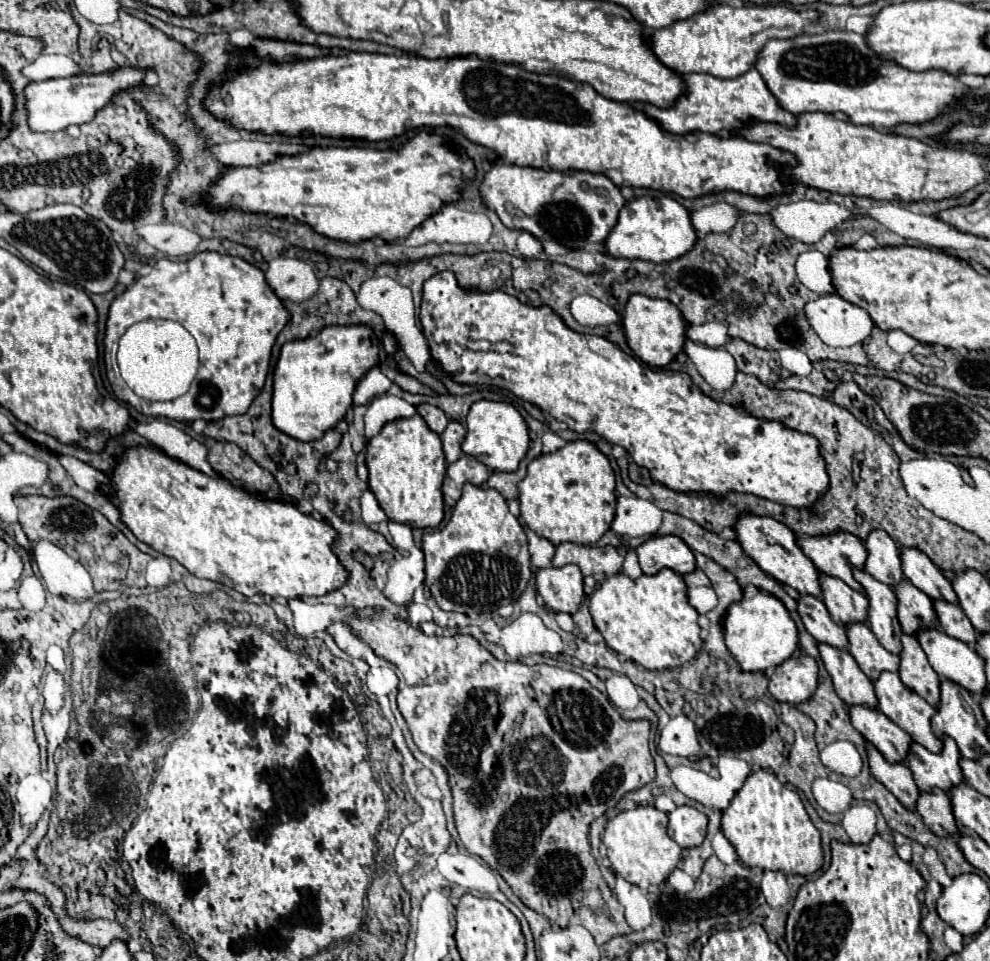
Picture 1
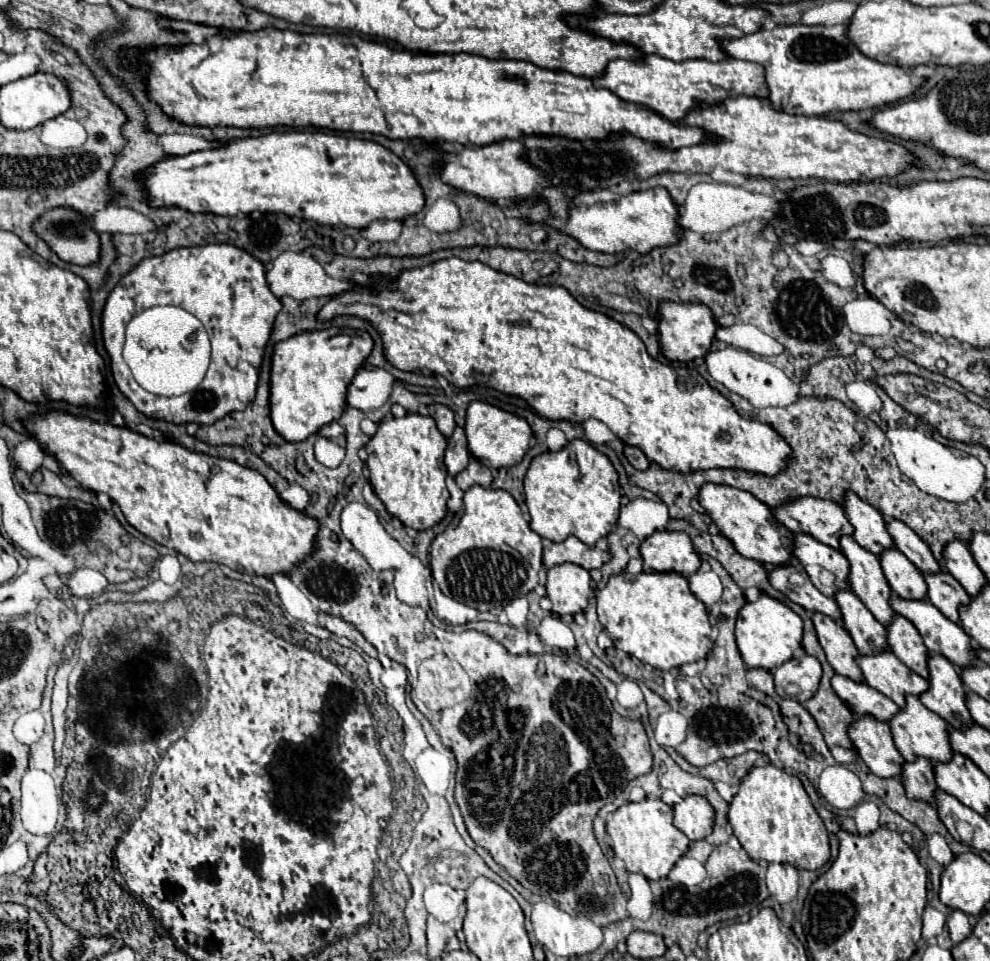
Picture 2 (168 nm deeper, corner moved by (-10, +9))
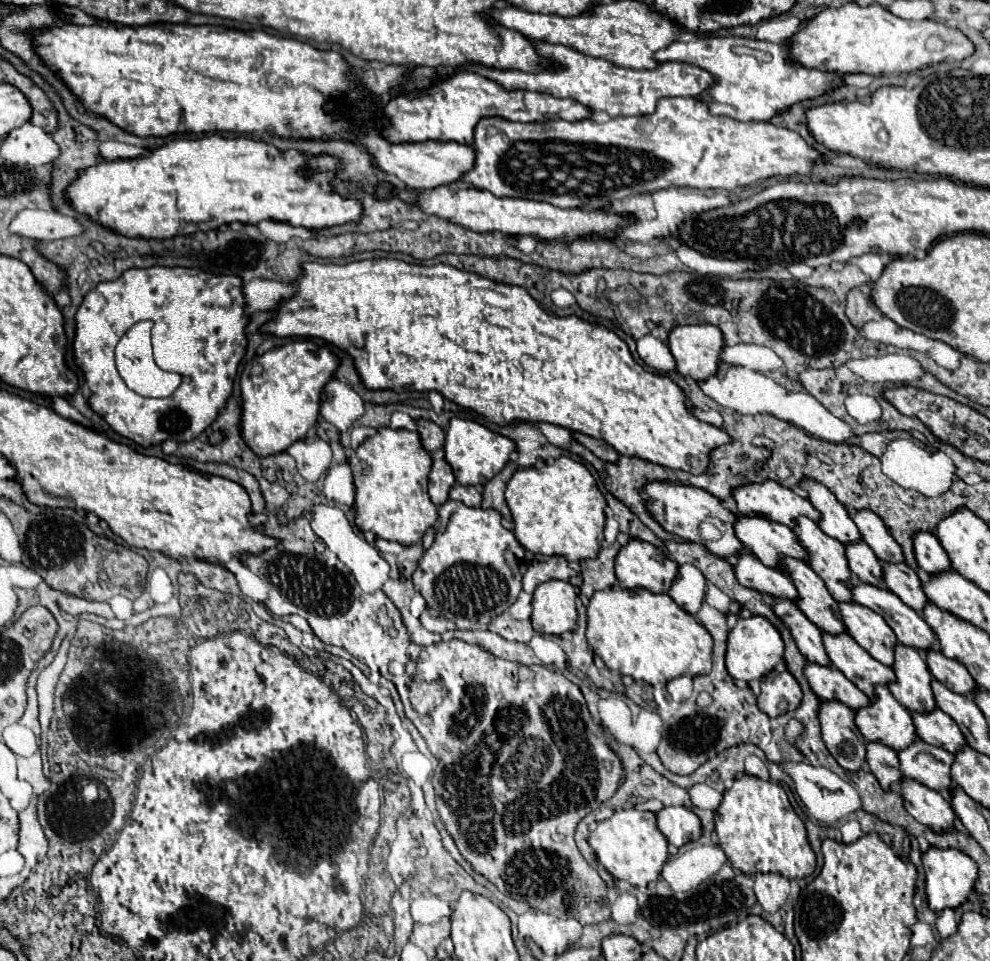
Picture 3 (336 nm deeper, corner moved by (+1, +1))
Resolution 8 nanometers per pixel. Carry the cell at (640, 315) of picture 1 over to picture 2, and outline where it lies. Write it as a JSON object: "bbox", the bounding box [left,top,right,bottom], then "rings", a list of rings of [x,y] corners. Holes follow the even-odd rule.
{"bbox":[658,301,718,363],"rings":[[[664,301],[660,305],[660,321],[658,321],[658,339],[662,345],[664,355],[670,361],[680,361],[680,363],[692,363],[698,357],[706,357],[706,353],[712,347],[714,333],[718,329],[716,317],[710,311],[710,307],[702,303],[672,303]]]}

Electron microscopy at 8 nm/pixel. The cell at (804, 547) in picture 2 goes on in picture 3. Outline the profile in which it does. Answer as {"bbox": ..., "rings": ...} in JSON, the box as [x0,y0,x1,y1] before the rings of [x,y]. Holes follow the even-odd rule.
{"bbox":[735,515,807,569],"rings":[[[737,515],[735,535],[767,567],[781,569],[783,557],[807,561],[807,549],[799,545],[795,533],[787,525],[769,521],[765,517]]]}

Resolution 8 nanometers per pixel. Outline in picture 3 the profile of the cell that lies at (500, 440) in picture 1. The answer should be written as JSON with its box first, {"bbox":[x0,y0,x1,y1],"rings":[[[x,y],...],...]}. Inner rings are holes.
{"bbox":[445,417,515,485],"rings":[[[453,417],[449,423],[447,439],[445,439],[445,459],[453,467],[455,479],[461,485],[483,485],[483,483],[487,483],[491,477],[495,477],[505,467],[513,449],[515,449],[515,443],[509,437],[493,433],[491,429],[479,425],[477,421]]]}

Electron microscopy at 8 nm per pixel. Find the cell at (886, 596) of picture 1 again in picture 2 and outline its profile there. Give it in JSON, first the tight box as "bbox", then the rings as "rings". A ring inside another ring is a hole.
{"bbox":[840,535,894,625],"rings":[[[850,535],[840,537],[840,553],[850,563],[850,589],[882,625],[890,623],[890,617],[894,615],[894,609],[890,609],[888,603],[892,589],[890,585],[886,585],[886,577],[882,577],[878,557],[862,549]]]}

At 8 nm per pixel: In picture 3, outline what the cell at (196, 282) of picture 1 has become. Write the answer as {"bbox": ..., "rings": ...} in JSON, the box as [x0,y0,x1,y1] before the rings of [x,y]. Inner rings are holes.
{"bbox":[75,267,249,447],"rings":[[[151,267],[151,269],[129,269],[115,281],[99,283],[91,293],[87,293],[83,305],[79,307],[77,335],[75,335],[75,363],[81,367],[85,381],[91,389],[89,405],[95,413],[103,415],[105,421],[123,437],[149,447],[163,443],[167,439],[177,439],[179,443],[195,439],[215,417],[219,409],[227,405],[227,397],[233,393],[233,381],[237,367],[247,349],[245,327],[249,325],[249,315],[245,313],[243,279],[237,275],[213,275],[199,267]],[[137,321],[153,321],[153,355],[161,369],[185,375],[183,385],[167,399],[149,399],[133,393],[115,369],[113,351],[119,337]]]}

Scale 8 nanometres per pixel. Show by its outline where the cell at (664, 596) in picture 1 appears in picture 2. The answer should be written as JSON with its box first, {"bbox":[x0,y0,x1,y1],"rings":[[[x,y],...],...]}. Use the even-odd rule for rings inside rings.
{"bbox":[598,573,712,669],"rings":[[[678,573],[613,575],[606,587],[598,591],[598,619],[610,633],[616,649],[656,669],[682,667],[684,663],[704,659],[712,649],[708,611],[690,593],[686,577]]]}

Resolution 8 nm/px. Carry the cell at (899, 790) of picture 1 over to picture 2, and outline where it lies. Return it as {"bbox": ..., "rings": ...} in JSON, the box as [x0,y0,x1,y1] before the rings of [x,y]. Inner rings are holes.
{"bbox":[848,715,904,777],"rings":[[[872,715],[856,717],[848,725],[848,737],[860,759],[878,777],[898,777],[898,765],[904,757],[890,741],[890,727]]]}

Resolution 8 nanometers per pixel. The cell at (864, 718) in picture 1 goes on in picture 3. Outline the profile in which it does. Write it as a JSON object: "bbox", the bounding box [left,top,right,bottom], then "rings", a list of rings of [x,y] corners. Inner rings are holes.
{"bbox":[805,663,871,711],"rings":[[[809,663],[805,667],[805,675],[815,695],[823,701],[839,701],[853,711],[863,709],[863,705],[871,705],[871,699],[835,667],[821,667]]]}

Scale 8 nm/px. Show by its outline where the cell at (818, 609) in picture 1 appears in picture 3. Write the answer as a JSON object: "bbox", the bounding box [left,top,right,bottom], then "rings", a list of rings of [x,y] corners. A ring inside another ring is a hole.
{"bbox":[735,553,795,601],"rings":[[[751,553],[739,555],[735,563],[735,575],[737,575],[737,581],[749,589],[767,593],[777,599],[795,601],[795,585],[791,585],[791,579],[785,577],[779,569],[765,567]]]}

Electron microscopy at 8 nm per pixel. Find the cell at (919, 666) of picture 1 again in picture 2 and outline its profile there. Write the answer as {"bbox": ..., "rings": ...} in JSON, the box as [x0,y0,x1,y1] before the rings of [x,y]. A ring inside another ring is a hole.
{"bbox":[886,613,928,677],"rings":[[[894,613],[892,621],[886,625],[886,643],[888,643],[888,649],[906,667],[910,667],[920,677],[926,677],[928,651],[926,651],[926,645],[922,641],[920,633],[914,629],[914,625],[910,621],[906,621],[906,617]]]}

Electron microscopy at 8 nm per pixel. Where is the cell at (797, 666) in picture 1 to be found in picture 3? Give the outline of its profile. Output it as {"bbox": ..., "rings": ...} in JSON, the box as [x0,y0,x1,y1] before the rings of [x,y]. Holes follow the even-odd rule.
{"bbox":[757,671,801,717],"rings":[[[771,671],[761,681],[761,695],[757,697],[759,709],[765,711],[769,717],[777,717],[781,713],[797,709],[801,703],[801,687],[791,677],[791,673],[785,671]]]}

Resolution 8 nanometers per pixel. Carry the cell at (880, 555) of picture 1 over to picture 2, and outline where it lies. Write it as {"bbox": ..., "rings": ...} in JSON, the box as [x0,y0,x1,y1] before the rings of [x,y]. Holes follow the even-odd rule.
{"bbox":[844,493,894,555],"rings":[[[844,493],[844,513],[850,525],[854,527],[852,537],[870,553],[878,555],[882,549],[894,547],[894,539],[886,533],[886,525],[882,515],[868,503],[864,503],[856,493]]]}

